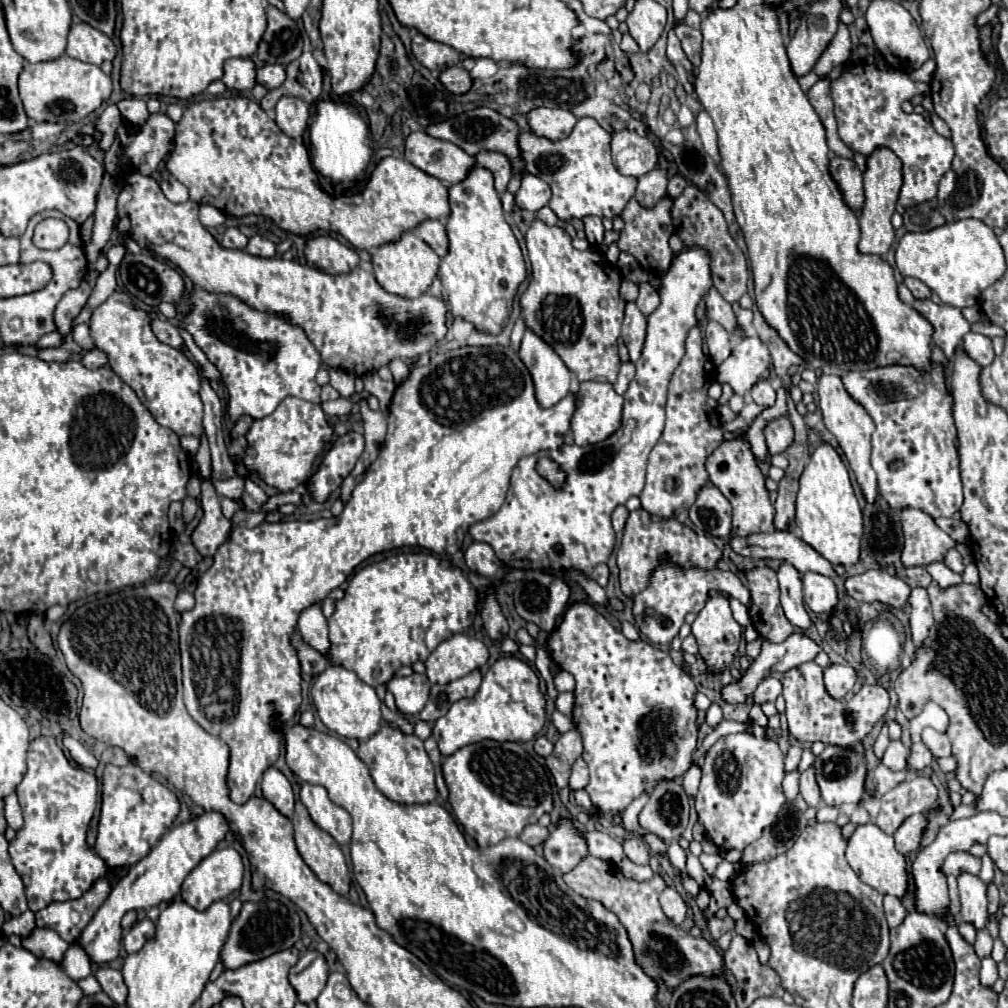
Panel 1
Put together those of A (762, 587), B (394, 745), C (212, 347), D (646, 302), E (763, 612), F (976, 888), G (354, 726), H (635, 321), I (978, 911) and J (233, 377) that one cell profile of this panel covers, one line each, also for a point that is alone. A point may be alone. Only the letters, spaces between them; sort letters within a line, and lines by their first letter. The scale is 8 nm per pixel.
A E
B
C J
D
F I
G
H

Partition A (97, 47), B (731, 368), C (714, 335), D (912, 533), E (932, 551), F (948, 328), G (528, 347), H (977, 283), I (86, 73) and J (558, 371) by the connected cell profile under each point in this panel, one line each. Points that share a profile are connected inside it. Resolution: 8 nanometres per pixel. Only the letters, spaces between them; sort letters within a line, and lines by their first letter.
A
B
C
D E
F
G J
H
I

